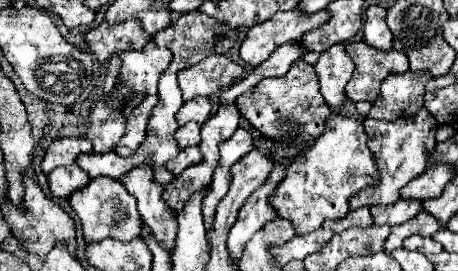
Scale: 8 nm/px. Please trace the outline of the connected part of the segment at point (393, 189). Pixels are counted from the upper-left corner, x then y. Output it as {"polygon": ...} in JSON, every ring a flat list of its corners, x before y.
{"polygon":[[419,109,415,117,407,117,407,121,375,121,375,119,365,119,365,133,369,137,367,145,375,157,375,165,379,169,379,193,375,193,373,187,363,189,351,199,351,209,359,209,365,205,389,205,399,201,399,191,415,177,419,177,427,169,427,153,435,151,435,131,439,127,437,119,427,113,427,109]]}

